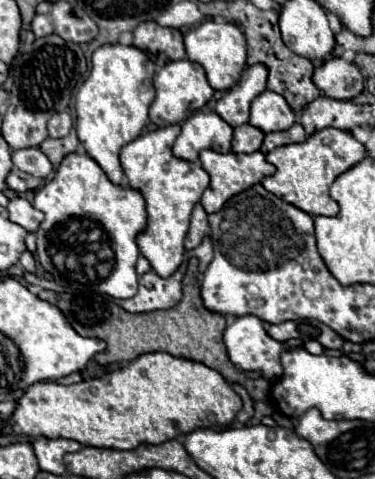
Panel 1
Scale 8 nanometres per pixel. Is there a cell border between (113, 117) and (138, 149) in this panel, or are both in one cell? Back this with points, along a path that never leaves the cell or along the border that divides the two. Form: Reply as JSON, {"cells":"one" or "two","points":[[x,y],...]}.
{"cells":"two","points":[[125,184],[123,167],[120,161],[121,148],[145,132]]}

